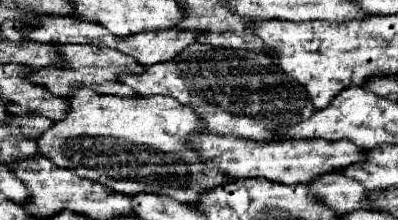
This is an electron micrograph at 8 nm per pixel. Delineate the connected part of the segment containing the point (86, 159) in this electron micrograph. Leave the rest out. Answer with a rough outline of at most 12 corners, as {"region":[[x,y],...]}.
{"region":[[80,86],[36,138],[52,164],[120,194],[194,204],[228,182],[170,96]]}

